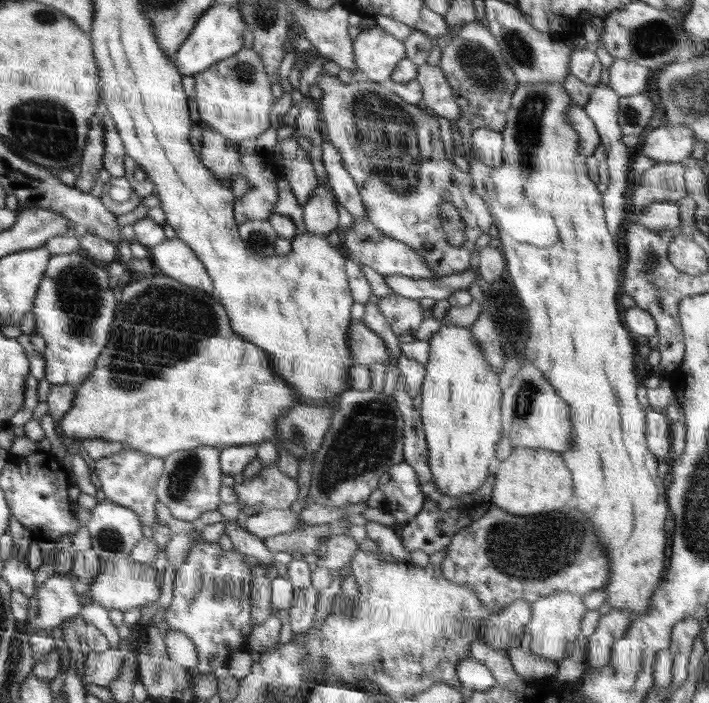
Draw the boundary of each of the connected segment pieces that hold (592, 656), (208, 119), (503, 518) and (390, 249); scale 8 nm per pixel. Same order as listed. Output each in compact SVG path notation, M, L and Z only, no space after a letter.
M611 609L601 615L594 633L588 638L588 666L596 672L610 662L612 645L623 638L631 624L631 614L622 609Z
M243 46L234 56L216 62L193 77L194 99L203 125L212 127L235 143L257 137L271 127L269 116L271 106L276 102L271 89L273 82L252 48Z
M568 504L564 506L562 510L551 510L547 513L533 514L533 515L513 515L509 512L504 512L504 509L500 507L493 506L490 510L487 510L476 522L472 522L468 526L461 528L450 541L447 546L447 555L445 559L439 565L442 569L443 575L453 583L458 583L459 585L472 585L475 593L478 595L480 602L489 608L492 612L498 613L501 609L509 604L512 604L515 600L526 599L530 604L534 604L539 598L543 596L554 594L558 591L568 591L569 593L578 593L584 596L588 594L588 591L602 589L605 584L607 584L609 579L609 558L607 557L607 552L605 548L599 543L597 536L595 535L595 530L592 528L593 522L587 519L587 514L576 510L576 507Z
M367 218L355 220L354 227L350 231L343 232L344 242L341 248L348 258L356 263L364 264L376 270L381 275L403 274L410 278L435 278L432 269L429 269L428 263L406 243L394 240L386 236L381 230L378 230Z

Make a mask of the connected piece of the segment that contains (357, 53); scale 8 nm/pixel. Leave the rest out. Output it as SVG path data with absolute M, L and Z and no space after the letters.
M379 27L362 30L353 40L353 53L362 77L377 83L391 78L398 62L406 57L404 41Z

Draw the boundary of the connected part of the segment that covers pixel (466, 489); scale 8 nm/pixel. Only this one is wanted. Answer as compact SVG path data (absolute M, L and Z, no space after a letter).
M441 326L429 340L430 353L425 365L426 378L422 388L422 405L419 410L428 445L428 466L434 485L440 493L452 497L464 497L484 485L488 478L488 466L494 458L501 432L501 397L499 376L484 359L472 333L464 326Z

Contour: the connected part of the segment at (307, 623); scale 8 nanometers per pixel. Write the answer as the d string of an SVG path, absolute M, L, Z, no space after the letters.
M312 586L293 591L294 600L290 609L290 624L294 638L298 634L304 634L313 624L318 604L319 592Z

